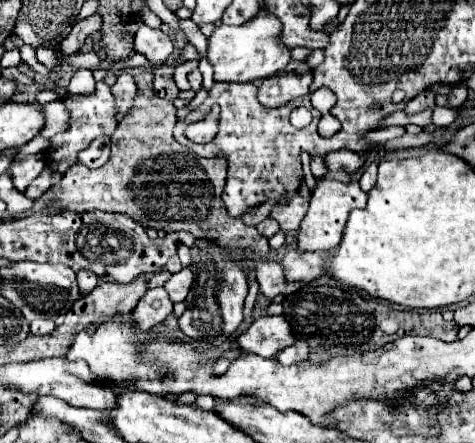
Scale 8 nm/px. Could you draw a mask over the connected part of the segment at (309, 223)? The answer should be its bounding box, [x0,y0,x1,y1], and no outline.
[297,180,367,252]

